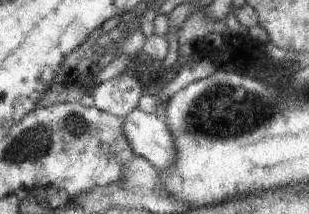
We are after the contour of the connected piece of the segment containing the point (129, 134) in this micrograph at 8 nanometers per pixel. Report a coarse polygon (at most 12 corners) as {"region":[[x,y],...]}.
{"region":[[136,108],[122,131],[159,172],[176,145],[164,120]]}

